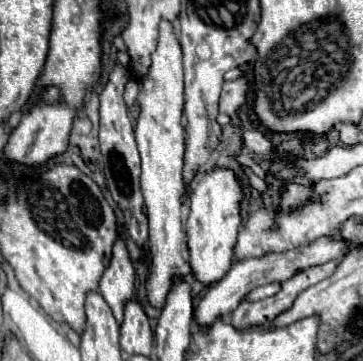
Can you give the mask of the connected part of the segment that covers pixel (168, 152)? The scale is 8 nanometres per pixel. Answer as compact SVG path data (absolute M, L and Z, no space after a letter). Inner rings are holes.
M161 20L159 24L159 44L151 54L151 66L147 76L139 82L139 120L135 126L135 138L141 154L141 190L149 216L149 302L155 308L163 308L165 294L169 292L171 278L187 276L191 272L185 258L185 232L183 232L183 150L185 150L185 130L181 126L183 116L183 62L181 62L181 44L175 36L173 22Z

